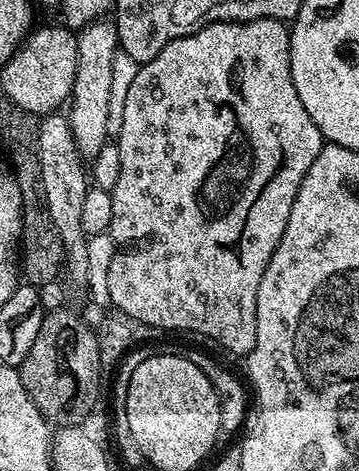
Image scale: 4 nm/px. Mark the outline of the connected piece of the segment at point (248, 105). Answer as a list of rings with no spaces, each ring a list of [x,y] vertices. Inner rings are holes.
[[[253,19],[252,21],[218,21],[198,29],[196,33],[185,35],[181,39],[173,39],[160,51],[152,61],[144,61],[139,66],[133,83],[129,83],[129,95],[125,95],[125,115],[121,119],[121,135],[117,139],[119,145],[119,174],[115,177],[115,186],[109,192],[113,199],[113,223],[110,235],[115,244],[115,261],[109,265],[109,302],[118,312],[133,315],[133,319],[141,319],[149,327],[157,331],[163,329],[188,329],[191,333],[200,333],[219,345],[224,345],[231,353],[246,355],[253,351],[257,343],[257,287],[261,287],[261,275],[265,275],[265,267],[277,247],[281,243],[281,235],[285,235],[285,227],[289,223],[289,211],[293,211],[293,199],[297,199],[297,191],[301,187],[301,179],[305,179],[305,171],[313,167],[313,159],[323,150],[325,139],[321,131],[309,119],[309,111],[301,103],[301,95],[297,95],[297,87],[293,87],[293,71],[291,70],[291,30],[277,19]]]

